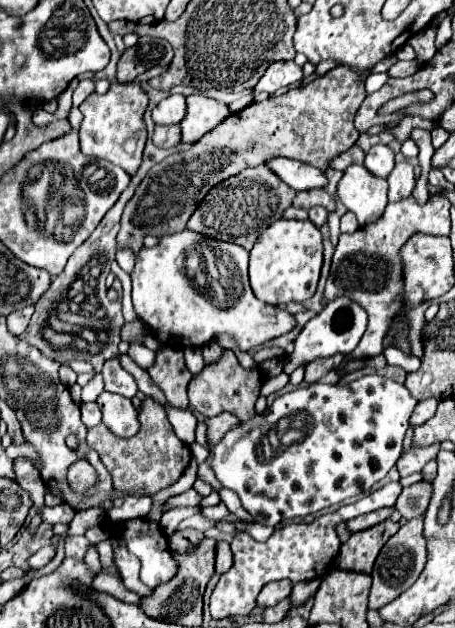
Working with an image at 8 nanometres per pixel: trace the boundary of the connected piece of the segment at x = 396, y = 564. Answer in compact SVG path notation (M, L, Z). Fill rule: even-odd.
M423 516L409 520L399 528L399 532L387 540L387 544L381 548L375 566L373 566L373 586L369 594L369 608L379 610L391 600L395 600L401 592L405 592L413 582L419 578L427 564L427 540L423 536Z

